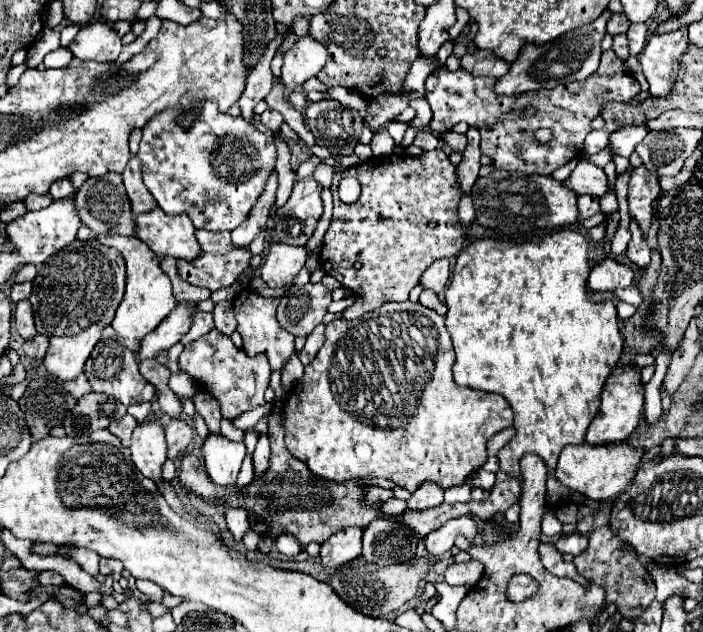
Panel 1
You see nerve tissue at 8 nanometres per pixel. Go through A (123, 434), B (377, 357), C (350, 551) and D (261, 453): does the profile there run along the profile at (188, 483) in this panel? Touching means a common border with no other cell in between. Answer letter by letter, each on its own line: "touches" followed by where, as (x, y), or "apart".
A: apart
B: touches (304, 460)
C: touches (341, 529)
D: touches (268, 459)

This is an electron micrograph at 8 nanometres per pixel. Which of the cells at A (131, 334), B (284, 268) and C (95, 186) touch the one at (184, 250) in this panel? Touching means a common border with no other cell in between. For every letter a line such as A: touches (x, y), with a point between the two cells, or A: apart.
A: touches (148, 246)
B: apart
C: touches (135, 225)

